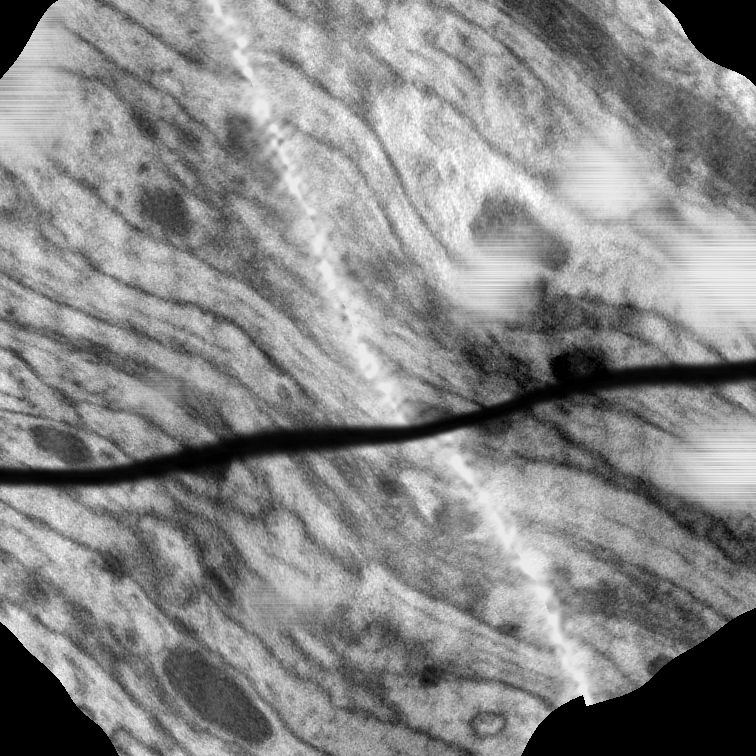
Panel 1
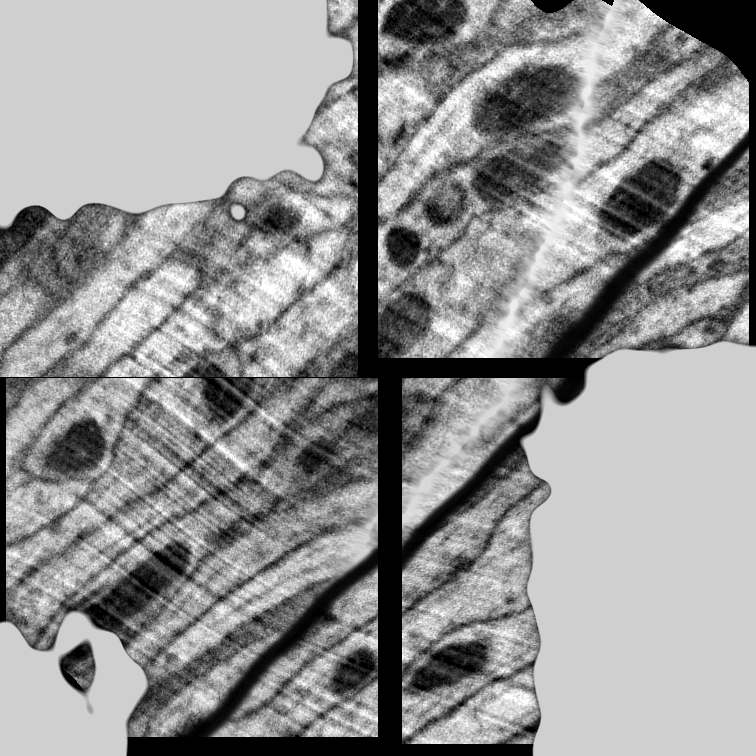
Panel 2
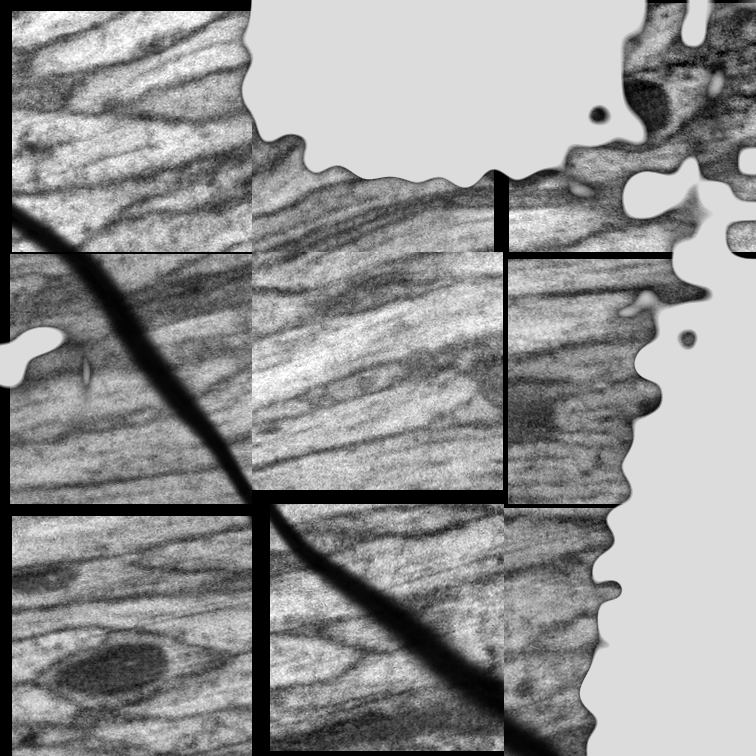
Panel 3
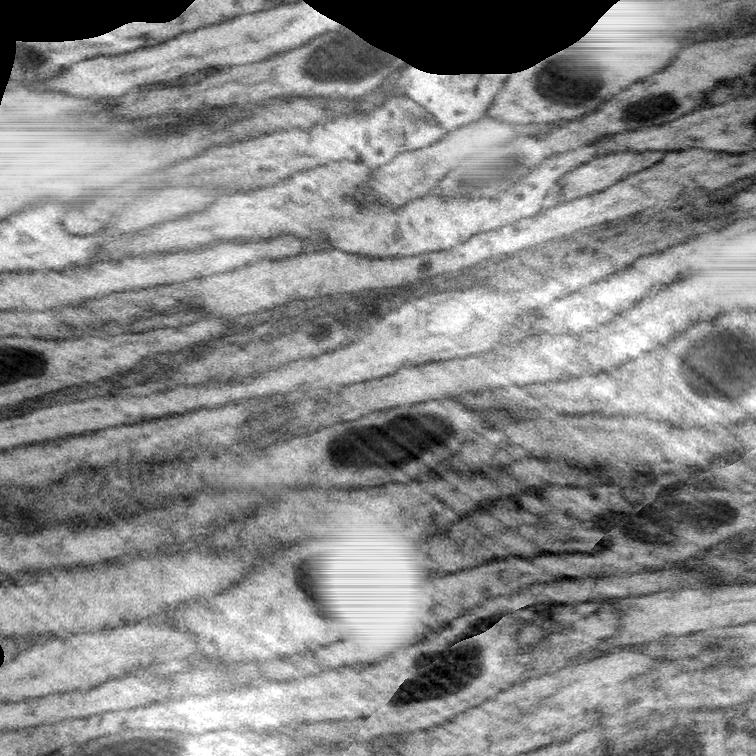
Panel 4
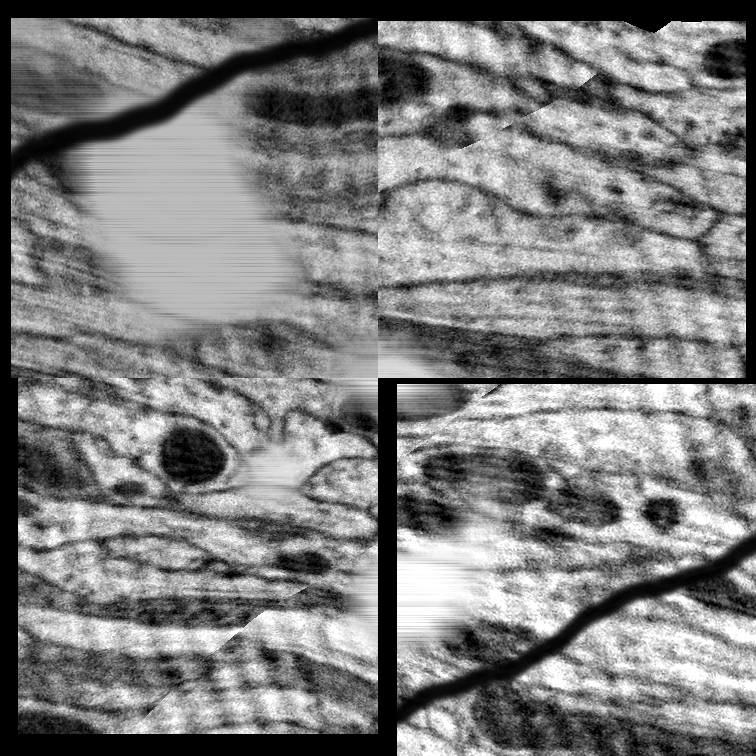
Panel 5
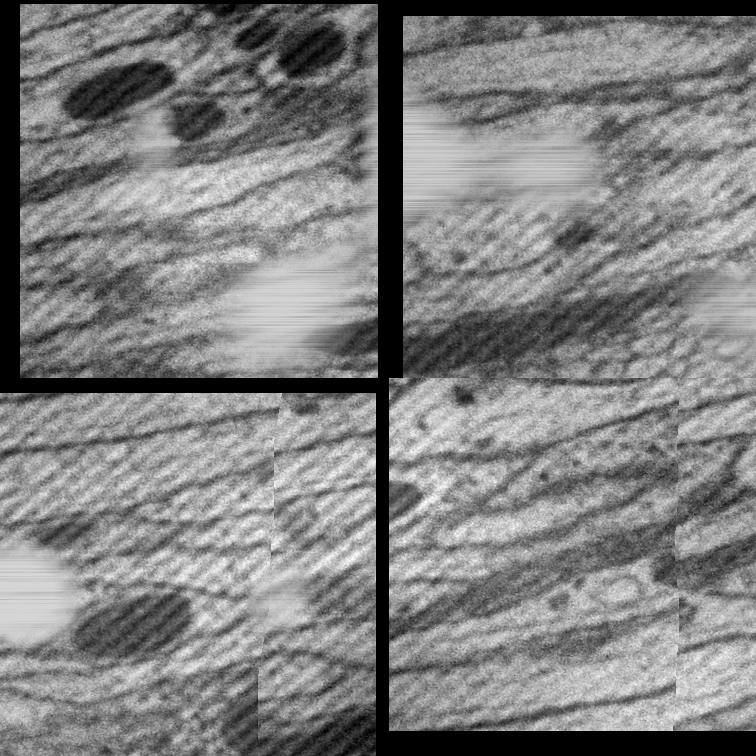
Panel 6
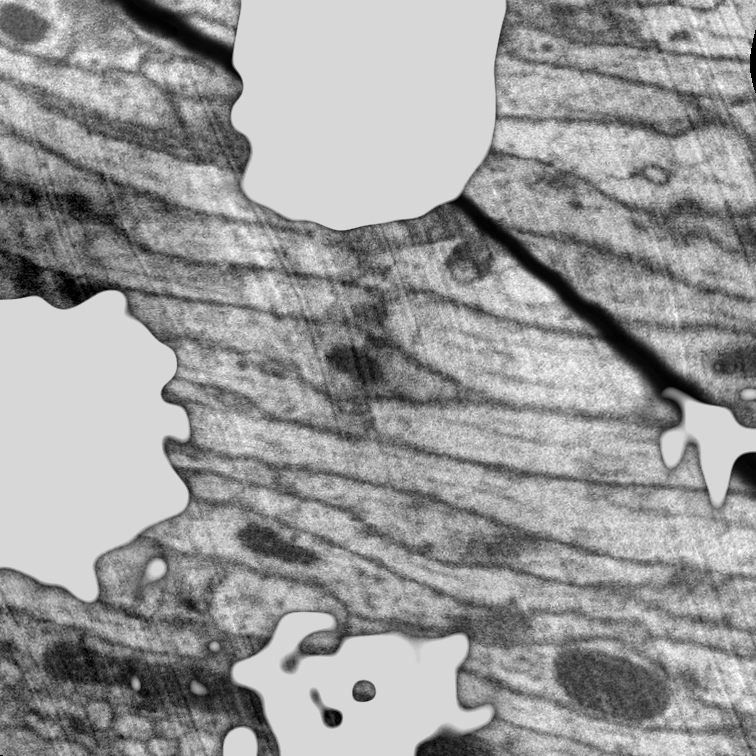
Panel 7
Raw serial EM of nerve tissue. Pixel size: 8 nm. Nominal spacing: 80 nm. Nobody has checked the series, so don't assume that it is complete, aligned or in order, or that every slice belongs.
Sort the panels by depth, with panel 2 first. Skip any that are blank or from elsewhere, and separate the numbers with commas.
2, 5, 4, 1, 7, 6, 3

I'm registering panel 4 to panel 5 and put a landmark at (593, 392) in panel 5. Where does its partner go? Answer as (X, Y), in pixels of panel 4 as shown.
(595, 395)

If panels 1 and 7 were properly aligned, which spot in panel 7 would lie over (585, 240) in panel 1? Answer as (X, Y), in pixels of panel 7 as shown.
(330, 583)

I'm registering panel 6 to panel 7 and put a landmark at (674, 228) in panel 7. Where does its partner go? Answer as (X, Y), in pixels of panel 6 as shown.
(457, 494)

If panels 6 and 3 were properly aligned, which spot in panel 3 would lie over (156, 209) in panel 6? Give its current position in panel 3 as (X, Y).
(460, 247)

